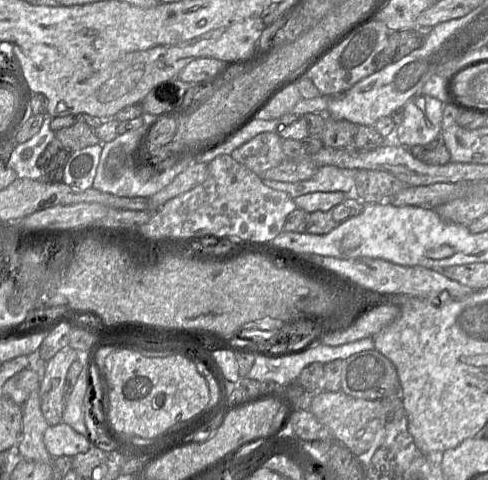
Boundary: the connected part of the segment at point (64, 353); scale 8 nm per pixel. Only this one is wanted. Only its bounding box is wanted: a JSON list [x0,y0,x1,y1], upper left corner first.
[39,346,78,426]

